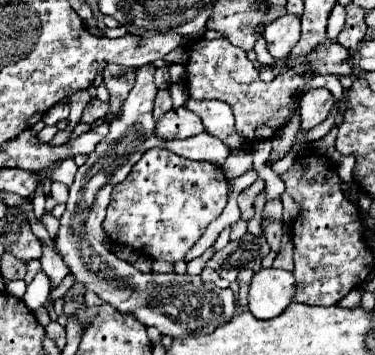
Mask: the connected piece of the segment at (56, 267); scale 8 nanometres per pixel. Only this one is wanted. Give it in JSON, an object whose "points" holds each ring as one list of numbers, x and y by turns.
{"points":[[49,246,43,248,43,256,39,258,39,262,41,262,41,266,43,266,43,272,51,278,51,282,53,282,55,286,69,274,69,268,65,266,63,258,61,258,53,248,49,248]]}

